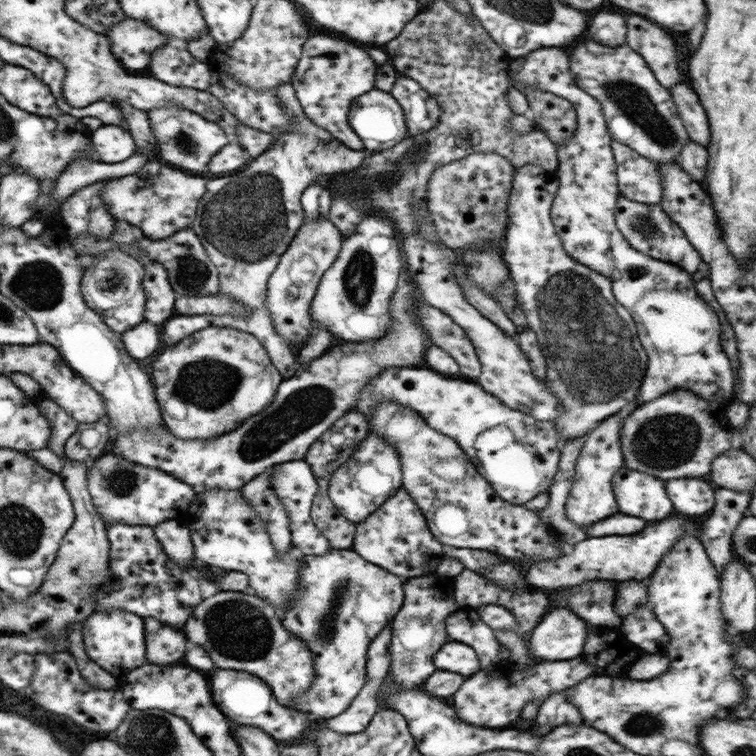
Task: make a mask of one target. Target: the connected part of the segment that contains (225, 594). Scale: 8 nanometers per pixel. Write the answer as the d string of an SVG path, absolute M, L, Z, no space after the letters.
M219 591L203 599L184 626L186 628L181 630L196 646L204 647L216 669L242 671L261 678L272 689L276 701L284 707L290 701L300 699L316 678L314 655L308 645L280 623L279 614L272 604L250 592Z

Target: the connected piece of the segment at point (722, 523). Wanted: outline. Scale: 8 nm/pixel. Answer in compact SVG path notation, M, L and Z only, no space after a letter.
M719 487L715 490L715 506L708 519L702 524L700 541L710 557L718 576L724 566L733 560L732 532L748 514L751 496Z

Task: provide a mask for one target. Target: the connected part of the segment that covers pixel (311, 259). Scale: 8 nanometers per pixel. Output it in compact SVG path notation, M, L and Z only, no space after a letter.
M309 220L302 224L296 236L280 258L276 270L268 282L266 307L272 313L272 323L276 331L290 343L302 346L311 332L310 305L316 295L323 274L336 261L341 252L344 238L333 222Z

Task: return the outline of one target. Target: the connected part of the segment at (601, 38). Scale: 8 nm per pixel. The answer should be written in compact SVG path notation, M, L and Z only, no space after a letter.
M596 12L591 16L588 29L594 41L602 46L622 46L626 42L627 26L626 21L620 14L610 12Z

